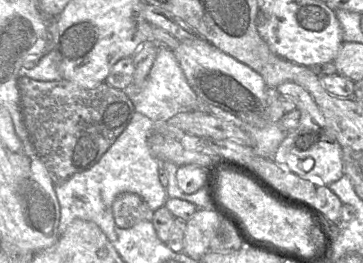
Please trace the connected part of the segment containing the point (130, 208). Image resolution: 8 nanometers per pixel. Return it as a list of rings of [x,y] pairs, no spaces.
[[[124,192],[113,203],[113,217],[120,228],[131,228],[140,221],[151,221],[154,211],[137,194]]]

